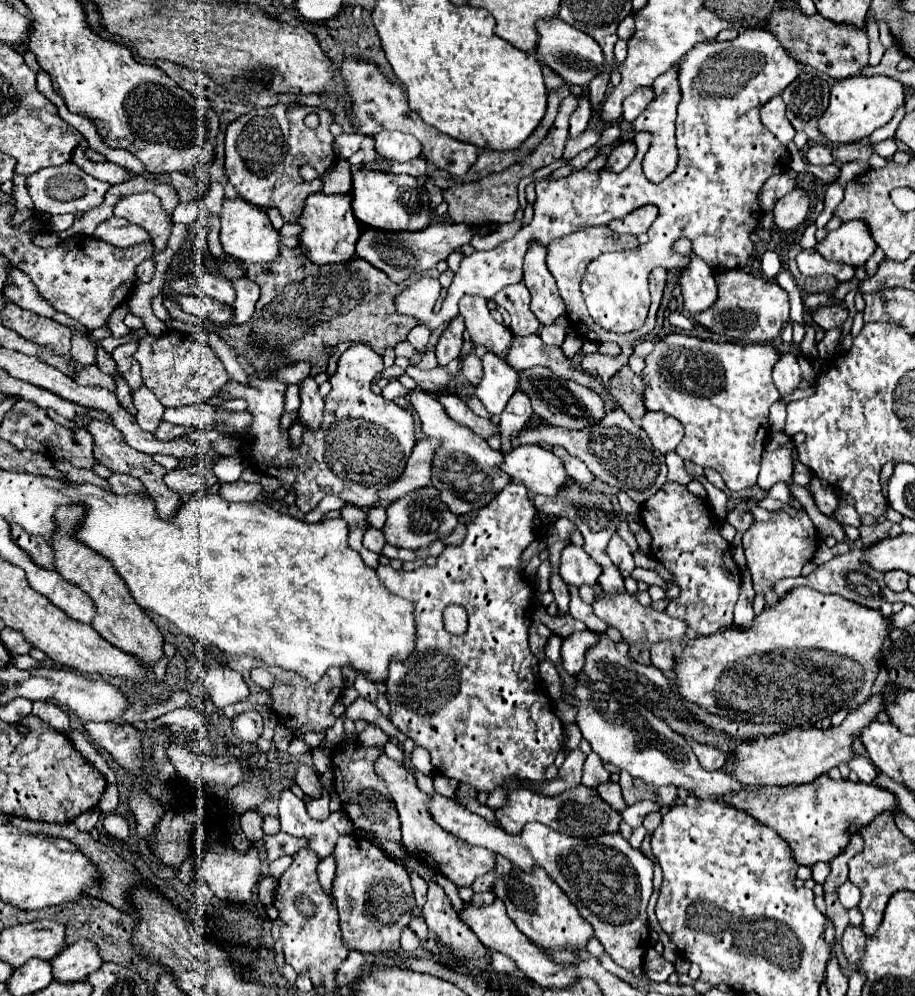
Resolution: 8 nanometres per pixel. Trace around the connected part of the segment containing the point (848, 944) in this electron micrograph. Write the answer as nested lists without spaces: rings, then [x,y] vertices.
[[[849,924],[843,932],[841,944],[843,944],[843,952],[845,952],[847,960],[857,964],[861,960],[863,952],[865,952],[865,932],[863,932],[863,928]]]

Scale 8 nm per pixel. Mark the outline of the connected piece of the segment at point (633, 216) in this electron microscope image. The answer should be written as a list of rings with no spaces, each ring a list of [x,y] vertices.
[[[653,204],[641,206],[633,212],[629,212],[627,216],[619,218],[619,220],[611,220],[609,228],[617,234],[635,234],[639,236],[641,232],[647,232],[649,226],[655,222],[655,218],[659,216],[659,210]]]

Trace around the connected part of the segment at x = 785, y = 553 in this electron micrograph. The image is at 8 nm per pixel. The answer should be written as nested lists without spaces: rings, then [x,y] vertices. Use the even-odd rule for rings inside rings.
[[[781,510],[773,514],[769,522],[753,522],[749,526],[749,530],[743,534],[743,550],[755,592],[765,596],[767,606],[775,606],[777,600],[781,598],[773,590],[775,582],[783,578],[801,576],[801,568],[809,560],[813,560],[813,554],[817,550],[817,530],[803,510],[797,516],[789,516],[787,512]]]

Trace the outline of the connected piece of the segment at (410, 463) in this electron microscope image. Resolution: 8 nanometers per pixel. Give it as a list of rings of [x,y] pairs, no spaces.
[[[423,438],[421,442],[417,442],[413,448],[413,454],[407,460],[403,476],[399,476],[399,480],[395,480],[393,484],[389,484],[385,490],[379,492],[377,506],[387,508],[393,500],[405,496],[407,492],[431,484],[431,464],[433,464],[437,446],[439,446],[437,440]]]

